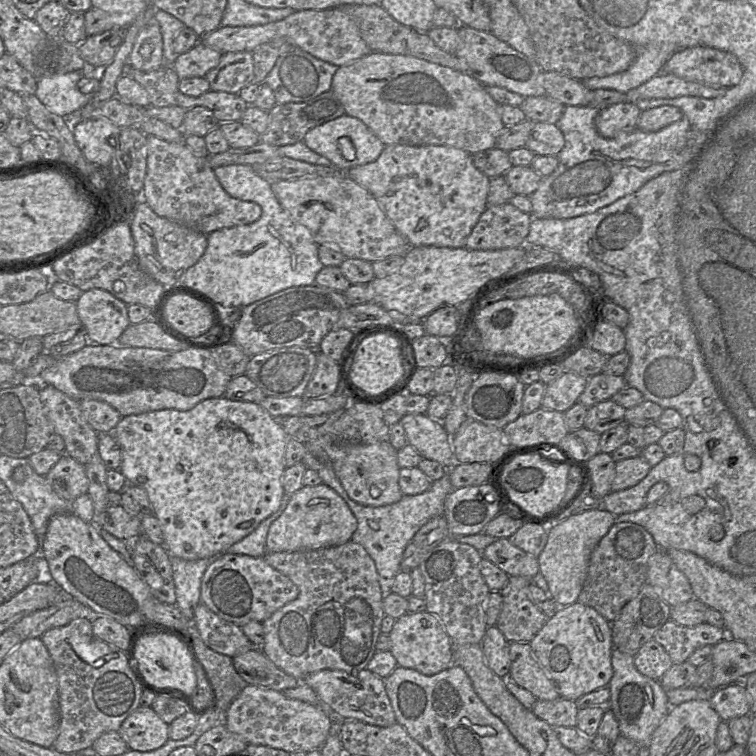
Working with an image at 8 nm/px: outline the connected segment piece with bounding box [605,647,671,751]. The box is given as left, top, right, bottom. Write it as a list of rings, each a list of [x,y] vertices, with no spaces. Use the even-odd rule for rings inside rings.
[[[613,647],[611,653],[613,676],[609,683],[609,707],[619,725],[620,734],[635,741],[643,751],[647,751],[651,737],[670,710],[664,689],[659,681],[642,675],[634,665],[633,656]]]

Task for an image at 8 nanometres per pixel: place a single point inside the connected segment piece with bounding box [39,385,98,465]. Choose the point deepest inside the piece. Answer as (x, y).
(81, 441)

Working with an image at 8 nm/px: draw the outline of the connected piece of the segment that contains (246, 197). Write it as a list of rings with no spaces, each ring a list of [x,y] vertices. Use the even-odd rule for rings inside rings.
[[[228,165],[214,169],[223,189],[233,198],[260,205],[260,218],[246,225],[222,228],[207,235],[208,245],[204,255],[190,267],[180,282],[211,297],[222,306],[245,307],[290,287],[308,286],[316,283],[318,273],[325,267],[319,259],[319,245],[310,231],[281,206],[271,184],[260,177],[251,165]]]

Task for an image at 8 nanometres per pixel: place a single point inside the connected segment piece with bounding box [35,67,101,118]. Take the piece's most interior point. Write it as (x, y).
(58, 92)

